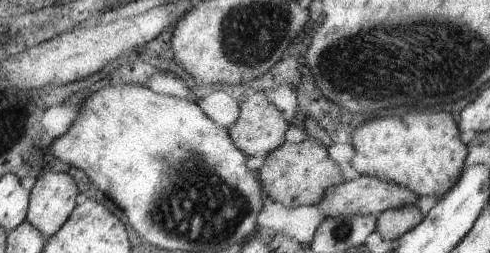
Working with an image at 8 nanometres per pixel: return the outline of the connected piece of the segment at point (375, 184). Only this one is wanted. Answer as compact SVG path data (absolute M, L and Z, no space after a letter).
M361 174L357 179L345 180L342 184L337 184L326 191L326 196L315 205L324 211L327 218L337 216L370 216L379 215L381 212L400 208L404 205L414 204L420 198L414 191L400 186L393 182L383 180L378 177Z

